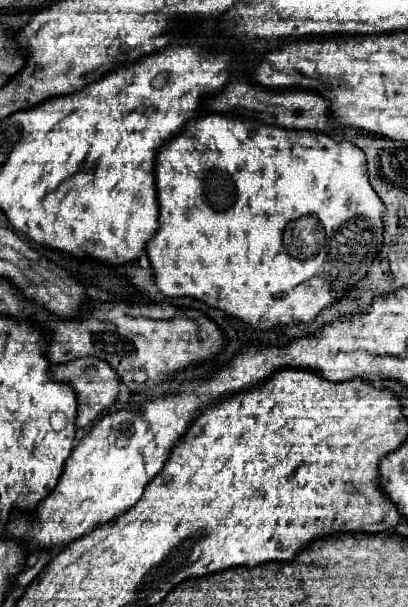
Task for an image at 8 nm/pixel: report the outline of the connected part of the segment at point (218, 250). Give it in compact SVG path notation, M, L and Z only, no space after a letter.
M200 114L188 120L188 124L180 130L178 136L174 136L172 140L160 146L156 154L154 178L156 178L158 206L160 206L160 218L158 218L160 228L152 238L152 242L146 246L146 252L152 262L156 286L166 296L198 298L208 306L218 308L230 316L236 316L260 330L312 320L322 308L334 304L344 294L348 294L348 290L366 276L370 264L378 258L382 250L384 206L380 204L380 198L376 196L376 192L368 182L364 152L346 140L336 142L330 136L312 130L284 130L280 126L252 122L252 120L234 120L222 114Z

